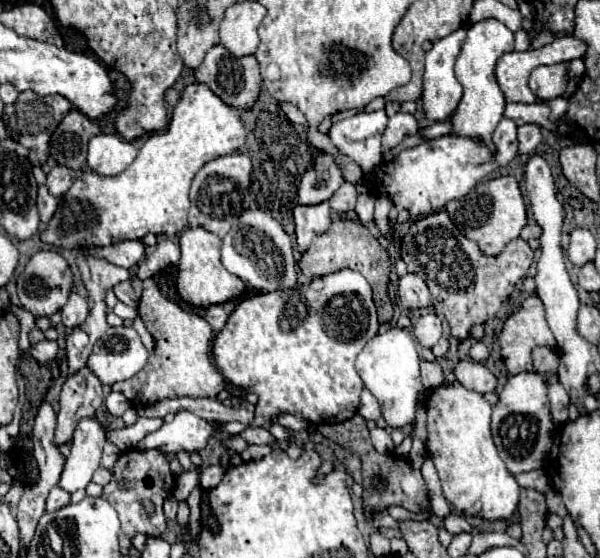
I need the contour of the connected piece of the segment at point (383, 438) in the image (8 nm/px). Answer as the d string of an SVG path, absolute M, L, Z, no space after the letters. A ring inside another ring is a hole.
M373 428L371 430L371 442L379 454L386 454L395 450L391 436L385 428Z

